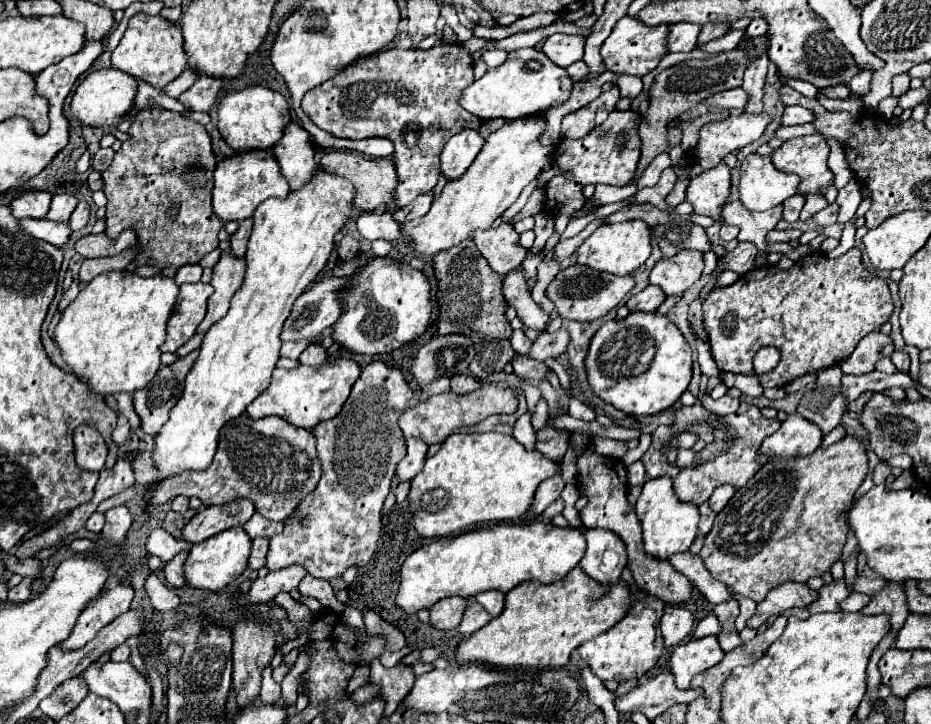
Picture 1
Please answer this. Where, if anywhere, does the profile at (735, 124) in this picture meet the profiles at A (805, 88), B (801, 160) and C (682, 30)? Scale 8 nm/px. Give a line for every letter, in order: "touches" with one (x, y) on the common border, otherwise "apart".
A: apart
B: apart
C: apart

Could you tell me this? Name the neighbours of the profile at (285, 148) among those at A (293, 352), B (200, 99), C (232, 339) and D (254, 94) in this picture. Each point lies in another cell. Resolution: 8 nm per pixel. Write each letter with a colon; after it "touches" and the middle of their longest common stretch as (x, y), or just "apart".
A: apart
B: apart
C: touches (307, 182)
D: touches (282, 135)

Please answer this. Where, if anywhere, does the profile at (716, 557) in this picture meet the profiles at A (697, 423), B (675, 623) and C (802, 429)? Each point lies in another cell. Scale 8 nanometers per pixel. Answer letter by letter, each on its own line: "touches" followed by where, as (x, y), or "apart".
A: touches (751, 476)
B: apart
C: touches (792, 457)

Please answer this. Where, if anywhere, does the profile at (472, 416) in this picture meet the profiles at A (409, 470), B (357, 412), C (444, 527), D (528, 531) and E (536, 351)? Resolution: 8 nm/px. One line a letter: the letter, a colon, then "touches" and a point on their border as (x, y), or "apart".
A: touches (418, 438)
B: touches (398, 423)
C: touches (448, 435)
D: apart
E: apart

